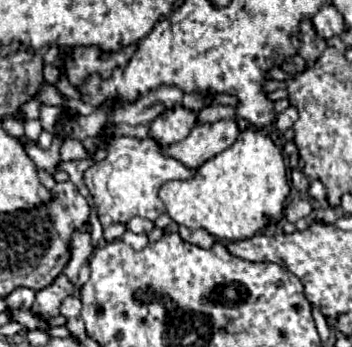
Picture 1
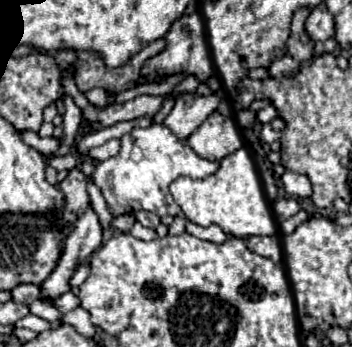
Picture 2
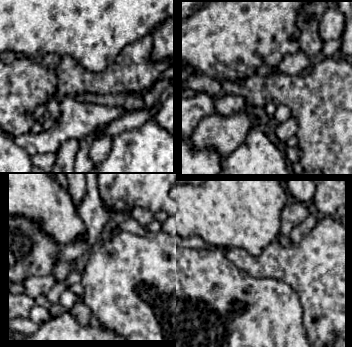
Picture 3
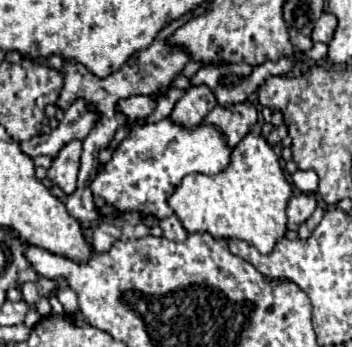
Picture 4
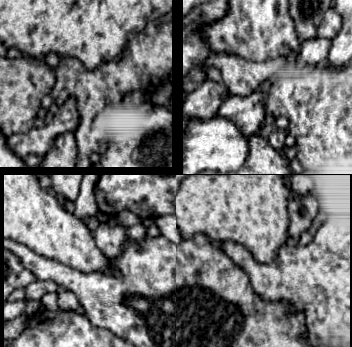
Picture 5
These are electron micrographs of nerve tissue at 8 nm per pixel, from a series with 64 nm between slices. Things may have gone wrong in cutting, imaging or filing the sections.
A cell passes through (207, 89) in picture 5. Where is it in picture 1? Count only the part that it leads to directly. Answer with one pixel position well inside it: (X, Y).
(174, 127)

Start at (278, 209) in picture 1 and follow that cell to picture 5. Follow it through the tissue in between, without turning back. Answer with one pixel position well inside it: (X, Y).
(251, 205)

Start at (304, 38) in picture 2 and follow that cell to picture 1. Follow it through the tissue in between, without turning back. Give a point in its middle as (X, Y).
(312, 45)

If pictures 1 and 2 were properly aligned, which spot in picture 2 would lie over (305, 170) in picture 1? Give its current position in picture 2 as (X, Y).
(294, 175)

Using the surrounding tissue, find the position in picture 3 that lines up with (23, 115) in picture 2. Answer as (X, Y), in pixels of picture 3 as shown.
(7, 115)

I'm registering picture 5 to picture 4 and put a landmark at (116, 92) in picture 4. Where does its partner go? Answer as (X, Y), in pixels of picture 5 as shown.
(107, 84)

